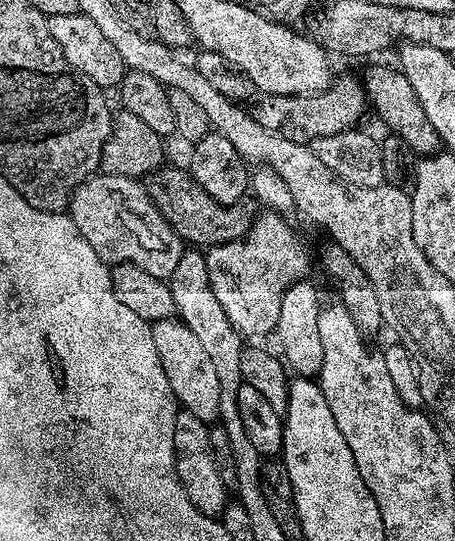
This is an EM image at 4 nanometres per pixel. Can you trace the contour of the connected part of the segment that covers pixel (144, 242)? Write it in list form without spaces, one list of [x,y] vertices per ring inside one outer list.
[[[98,172],[73,189],[67,213],[106,265],[134,263],[151,276],[166,280],[175,272],[175,264],[179,264],[183,253],[182,240],[158,212],[138,179]]]

